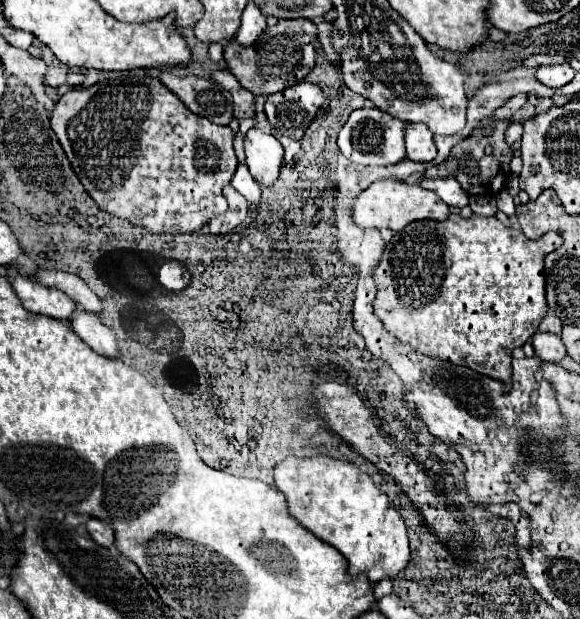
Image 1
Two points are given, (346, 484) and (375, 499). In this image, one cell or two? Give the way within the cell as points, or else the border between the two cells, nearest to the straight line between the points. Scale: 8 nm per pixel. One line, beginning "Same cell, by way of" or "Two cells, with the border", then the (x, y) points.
Same cell, by way of (354, 501)

